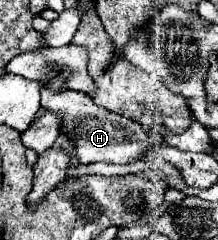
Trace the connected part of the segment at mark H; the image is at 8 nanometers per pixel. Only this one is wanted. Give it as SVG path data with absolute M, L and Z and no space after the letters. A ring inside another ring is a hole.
M41 85L41 107L45 111L61 115L61 133L69 137L69 141L75 147L77 163L87 165L95 161L107 161L107 163L133 163L133 155L141 155L149 147L145 129L139 123L127 121L123 115L105 111L103 107L97 107L89 95L79 91L53 91L47 85Z

